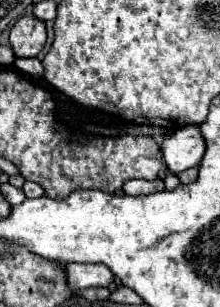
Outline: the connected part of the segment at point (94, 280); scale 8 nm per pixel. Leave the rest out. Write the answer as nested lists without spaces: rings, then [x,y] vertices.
[[[64,264],[64,272],[70,290],[108,286],[114,278],[110,268],[106,268],[104,264]]]

